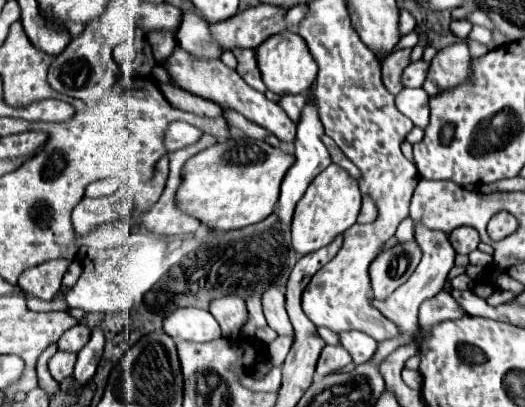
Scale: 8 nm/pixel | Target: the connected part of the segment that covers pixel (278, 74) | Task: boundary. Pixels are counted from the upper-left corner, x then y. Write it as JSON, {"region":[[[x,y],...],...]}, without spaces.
{"region":[[[284,30],[276,36],[270,36],[254,52],[256,52],[258,70],[262,74],[266,88],[276,94],[304,94],[316,80],[318,64],[312,60],[312,54],[308,52],[304,40],[294,32]]]}

